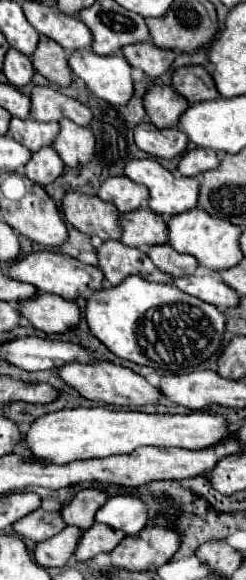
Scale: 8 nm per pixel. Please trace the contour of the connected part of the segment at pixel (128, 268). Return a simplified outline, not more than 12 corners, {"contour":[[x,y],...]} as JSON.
{"contour":[[120,241],[98,247],[98,267],[108,283],[130,275],[154,283],[174,283],[146,251]]}

